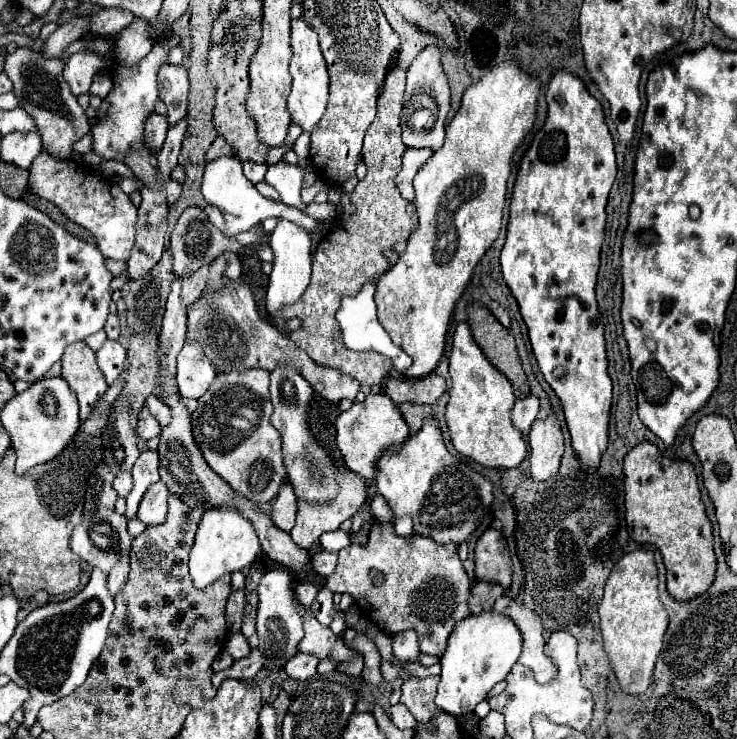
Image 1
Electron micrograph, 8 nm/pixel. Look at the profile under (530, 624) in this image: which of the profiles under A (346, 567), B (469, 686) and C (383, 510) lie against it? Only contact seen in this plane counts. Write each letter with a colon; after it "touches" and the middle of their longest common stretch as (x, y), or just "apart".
A: touches (497, 598)
B: touches (516, 625)
C: apart

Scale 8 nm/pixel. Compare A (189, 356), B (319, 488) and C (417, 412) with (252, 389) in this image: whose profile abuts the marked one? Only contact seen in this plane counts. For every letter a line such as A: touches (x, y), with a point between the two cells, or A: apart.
A: touches (208, 388)
B: touches (275, 427)
C: apart

